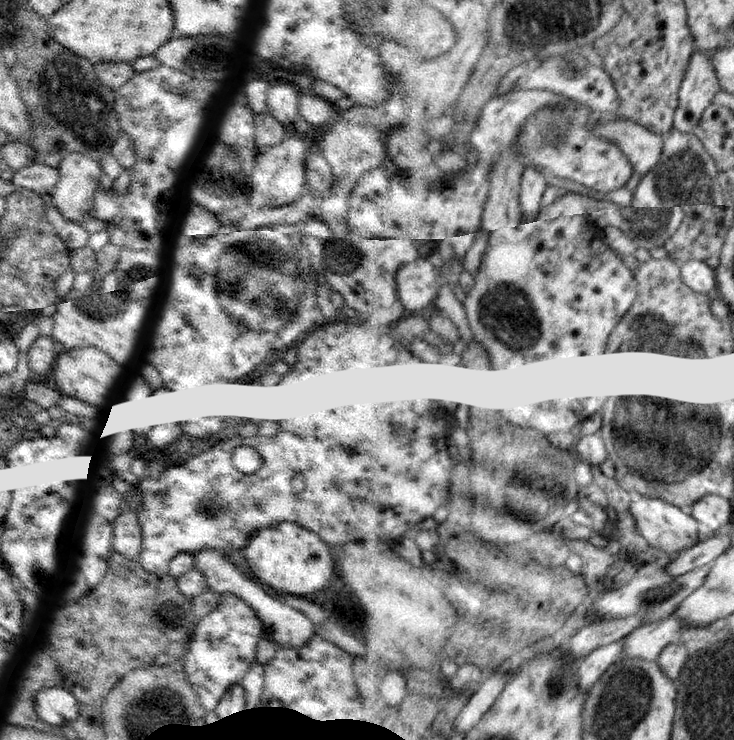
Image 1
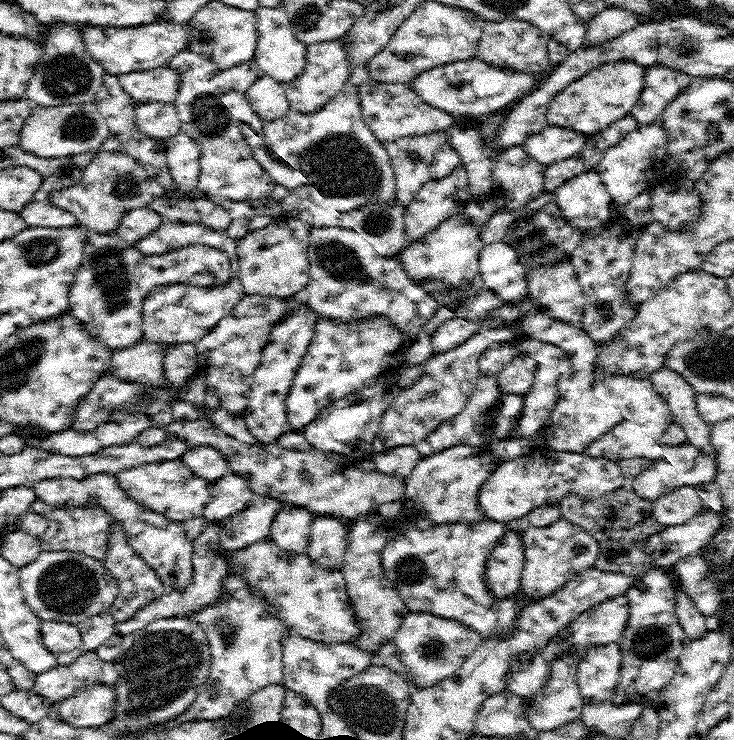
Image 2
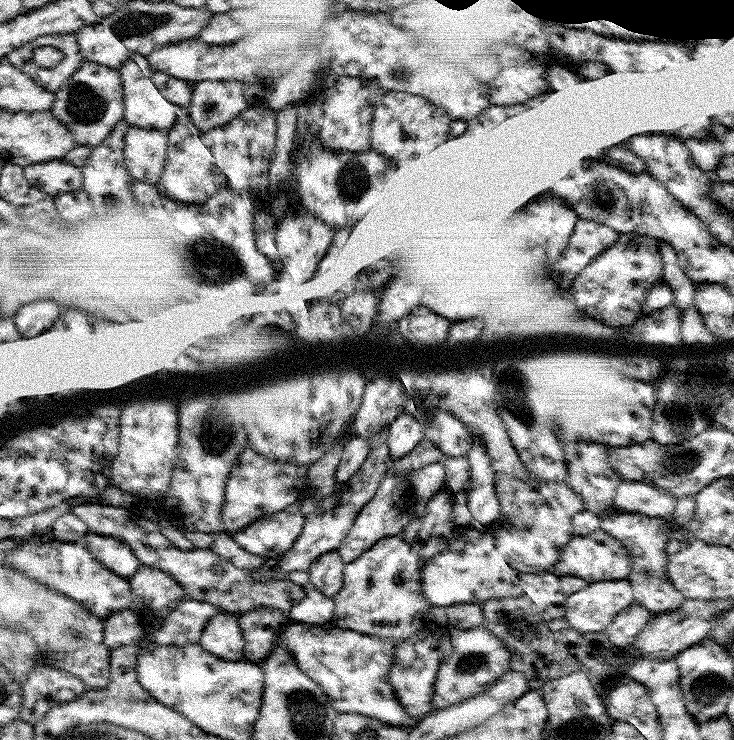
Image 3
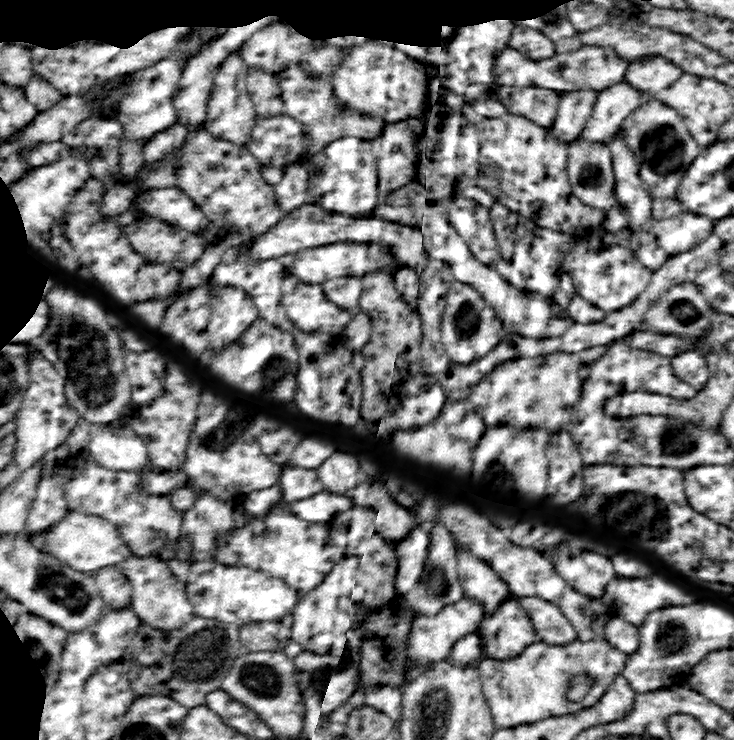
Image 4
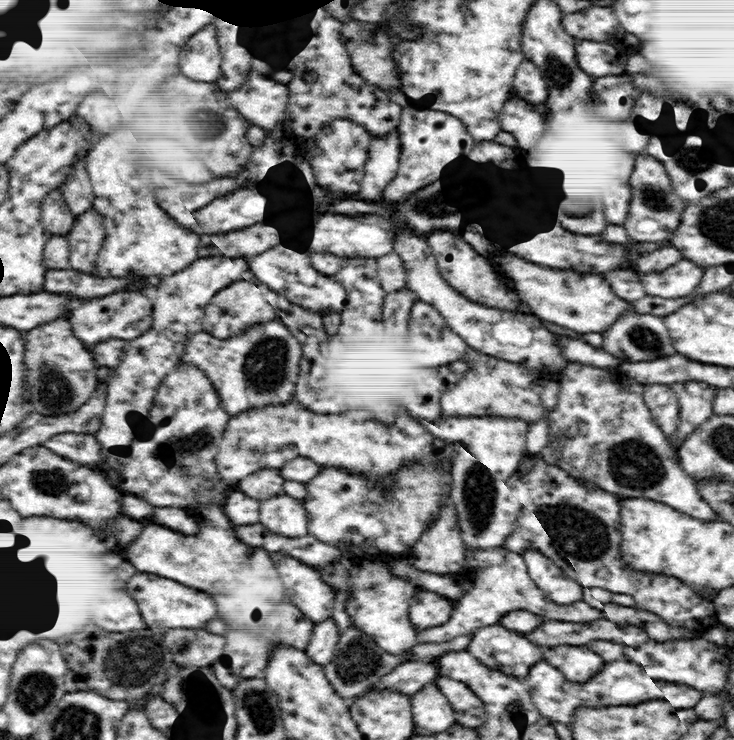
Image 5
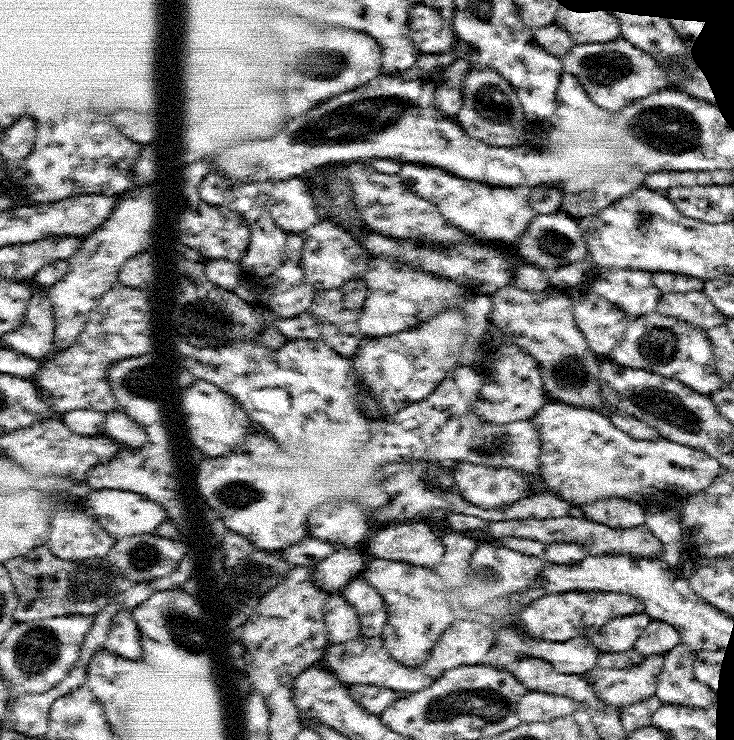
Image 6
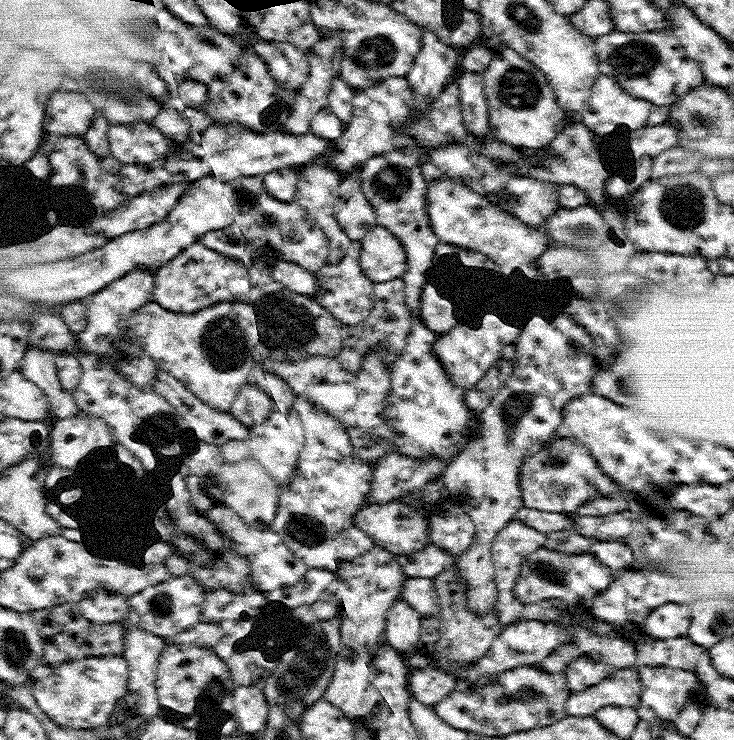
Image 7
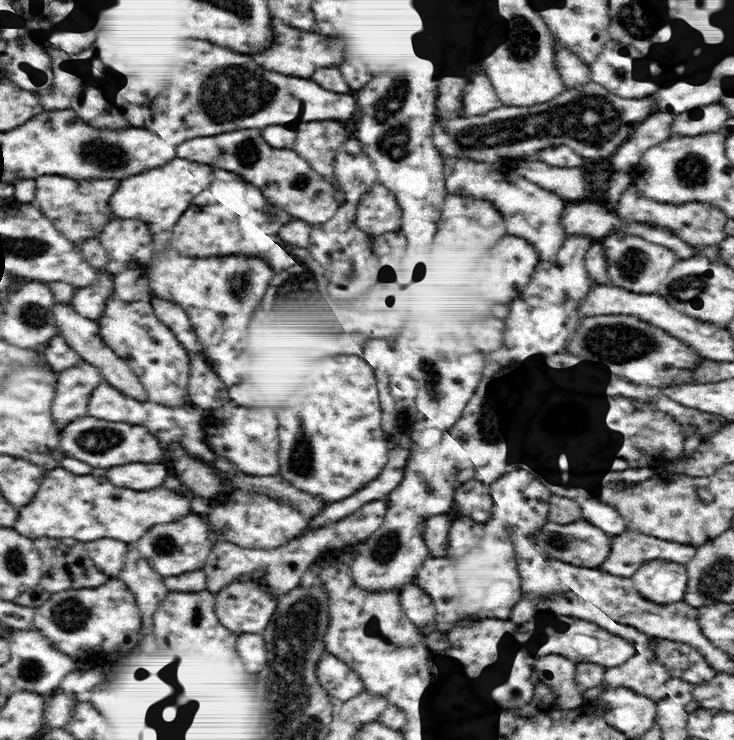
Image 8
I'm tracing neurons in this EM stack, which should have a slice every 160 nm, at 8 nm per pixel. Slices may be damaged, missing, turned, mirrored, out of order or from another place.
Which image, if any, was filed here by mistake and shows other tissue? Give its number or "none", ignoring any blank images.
1

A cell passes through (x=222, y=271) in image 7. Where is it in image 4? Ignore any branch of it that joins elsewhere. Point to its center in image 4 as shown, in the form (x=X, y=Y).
(x=235, y=312)

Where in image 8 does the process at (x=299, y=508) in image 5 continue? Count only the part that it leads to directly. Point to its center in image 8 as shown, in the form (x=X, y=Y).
(x=248, y=438)

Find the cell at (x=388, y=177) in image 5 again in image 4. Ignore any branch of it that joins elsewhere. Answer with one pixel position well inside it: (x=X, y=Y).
(x=395, y=149)

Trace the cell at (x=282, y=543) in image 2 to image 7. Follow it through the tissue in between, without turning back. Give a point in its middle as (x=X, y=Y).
(x=403, y=624)

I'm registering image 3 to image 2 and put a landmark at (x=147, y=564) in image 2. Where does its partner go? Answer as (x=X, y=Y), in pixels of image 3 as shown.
(x=69, y=666)

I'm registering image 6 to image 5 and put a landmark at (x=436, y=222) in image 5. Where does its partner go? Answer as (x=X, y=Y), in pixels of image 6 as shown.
(x=342, y=146)

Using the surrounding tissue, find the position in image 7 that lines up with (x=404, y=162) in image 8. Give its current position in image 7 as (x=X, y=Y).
(x=398, y=209)

